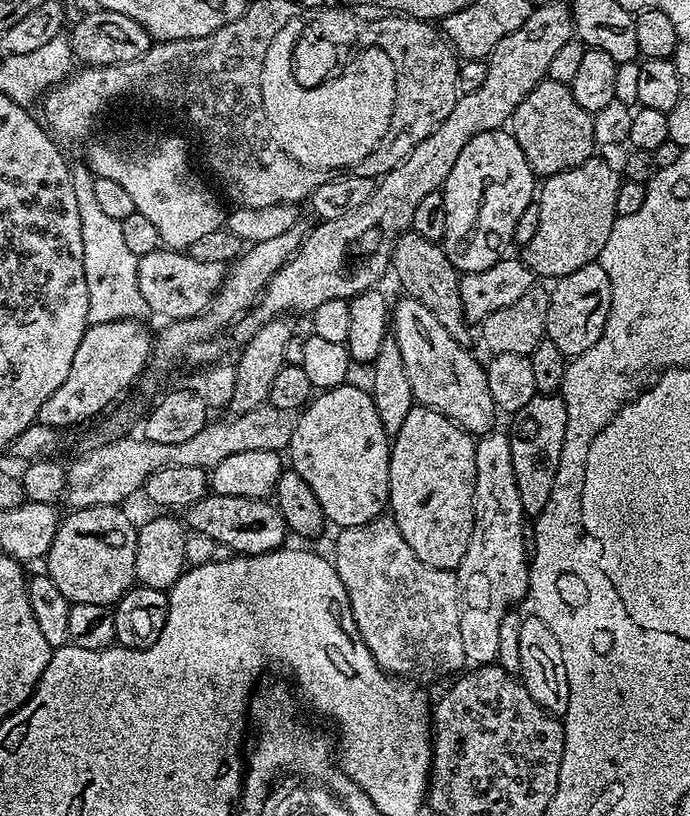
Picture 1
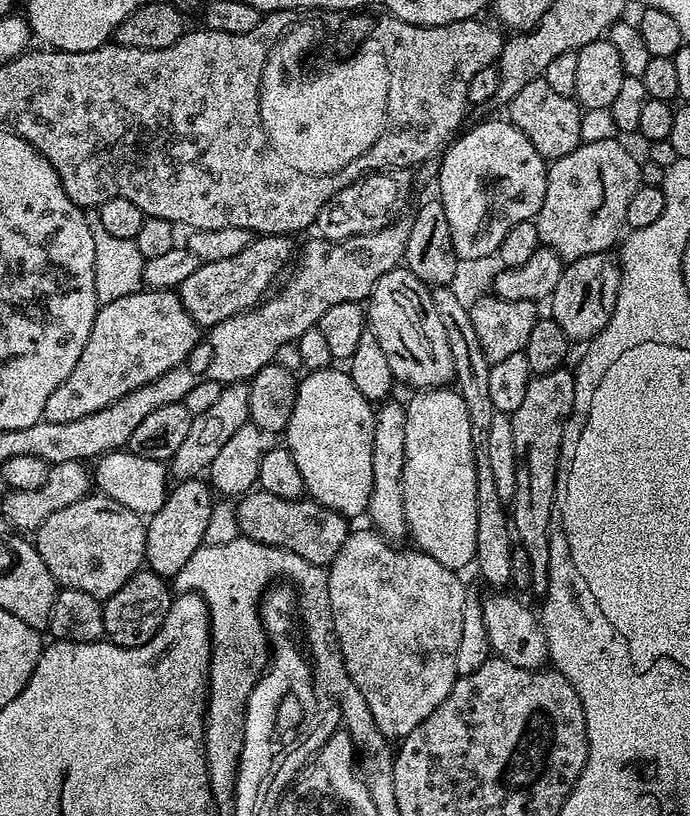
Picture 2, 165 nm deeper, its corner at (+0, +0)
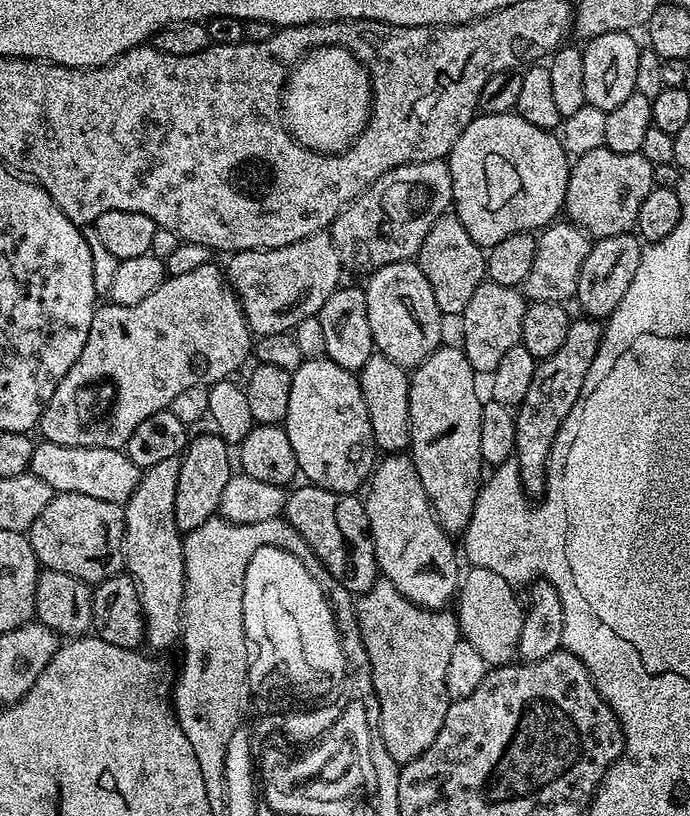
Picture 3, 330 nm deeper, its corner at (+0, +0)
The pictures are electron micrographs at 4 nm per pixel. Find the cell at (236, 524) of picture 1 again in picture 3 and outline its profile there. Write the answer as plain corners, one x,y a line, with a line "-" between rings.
304,482
301,485
288,492
283,519
306,538
312,553
328,567
332,577
343,583
346,591
353,594
369,592
378,579
378,569
363,499
351,492
319,488
317,484

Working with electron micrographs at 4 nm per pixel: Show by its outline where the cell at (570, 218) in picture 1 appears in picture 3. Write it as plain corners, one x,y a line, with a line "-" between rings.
602,147
575,157
568,170
563,206
566,216
568,212
567,219
583,228
592,238
629,231
638,218
638,206
642,206
646,194
650,194
654,187
652,170
652,163
641,152
614,154
614,150

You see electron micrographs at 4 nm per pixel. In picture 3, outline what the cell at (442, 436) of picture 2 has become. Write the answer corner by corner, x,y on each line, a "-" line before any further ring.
463,347
437,348
430,358
426,358
411,373
408,381
410,394
410,422
412,438
410,455
418,470
418,478
422,478
422,486
432,503
436,520
449,534
463,534
468,529
470,518
474,514
476,499
482,487
482,473
486,465
482,458
482,395
476,389
478,374
470,366

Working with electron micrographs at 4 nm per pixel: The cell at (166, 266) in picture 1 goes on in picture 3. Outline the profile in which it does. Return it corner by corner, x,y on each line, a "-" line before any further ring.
328,230
315,232
304,240
281,248
251,248
245,252
234,252
227,260
226,279
231,284
232,291
240,297
240,305
248,320
248,327
257,337
292,332
298,322
319,314
326,298
330,298
330,294
334,294
342,284
340,255
332,241
332,233

